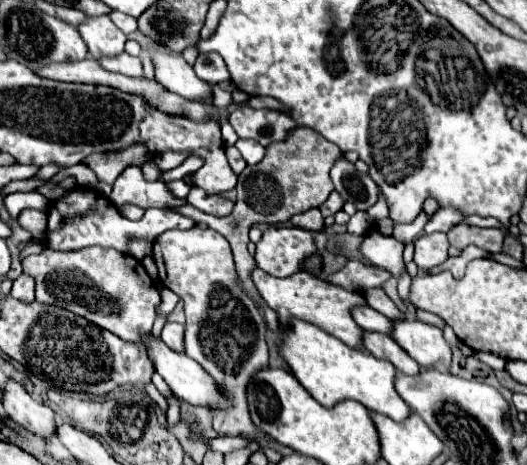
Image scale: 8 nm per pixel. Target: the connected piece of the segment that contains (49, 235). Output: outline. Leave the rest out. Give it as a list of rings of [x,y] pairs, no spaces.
[[[73,187],[69,189],[61,199],[55,199],[49,203],[47,209],[47,233],[45,233],[45,245],[49,249],[57,251],[69,251],[69,249],[83,249],[83,247],[105,247],[105,249],[117,249],[121,253],[129,253],[129,241],[131,239],[143,239],[147,243],[153,243],[153,239],[171,229],[187,230],[196,225],[188,217],[183,217],[170,208],[148,208],[140,220],[129,221],[125,219],[117,207],[95,189],[87,187]]]

